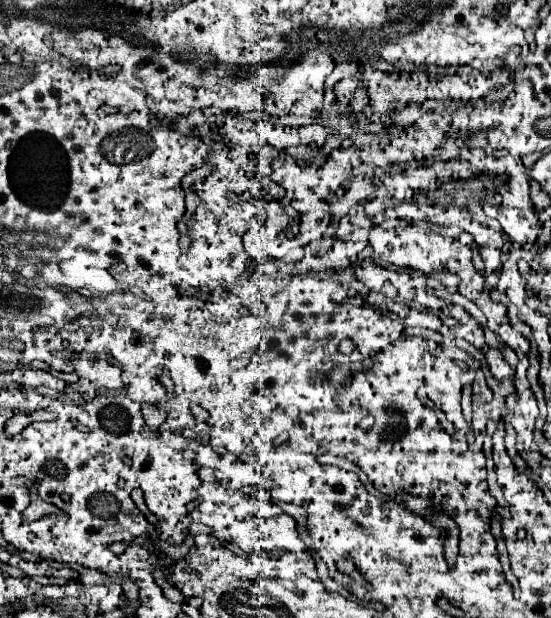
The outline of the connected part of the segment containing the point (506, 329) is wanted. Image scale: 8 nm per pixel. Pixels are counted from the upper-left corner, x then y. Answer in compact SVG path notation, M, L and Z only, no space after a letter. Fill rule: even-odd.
M508 323L502 324L498 334L503 342L515 350L519 360L528 360L531 344L527 338Z

